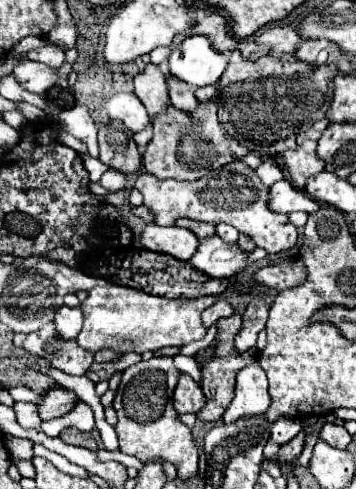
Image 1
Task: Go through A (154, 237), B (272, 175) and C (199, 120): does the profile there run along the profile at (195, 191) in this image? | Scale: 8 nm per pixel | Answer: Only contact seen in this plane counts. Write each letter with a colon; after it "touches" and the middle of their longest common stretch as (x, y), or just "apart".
A: touches (164, 225)
B: touches (259, 179)
C: touches (190, 180)

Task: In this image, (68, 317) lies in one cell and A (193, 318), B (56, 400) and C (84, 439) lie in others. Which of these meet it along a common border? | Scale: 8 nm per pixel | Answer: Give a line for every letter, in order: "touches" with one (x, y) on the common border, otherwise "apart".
A: touches (83, 322)
B: apart
C: apart

